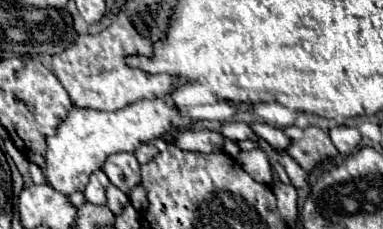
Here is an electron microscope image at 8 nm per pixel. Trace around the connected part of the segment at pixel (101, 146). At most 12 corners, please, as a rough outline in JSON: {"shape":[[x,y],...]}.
{"shape":[[172,103],[72,107],[46,139],[46,181],[82,191],[108,155],[188,127]]}

